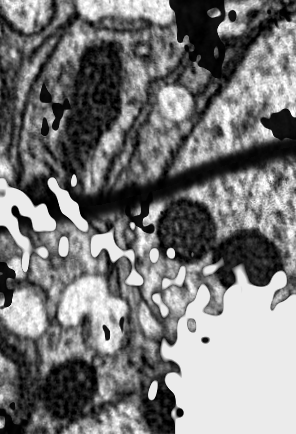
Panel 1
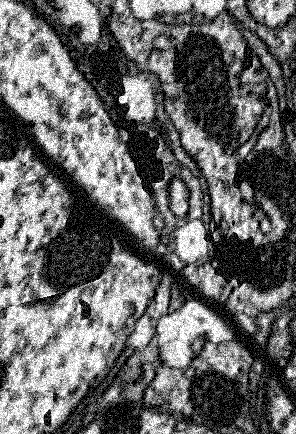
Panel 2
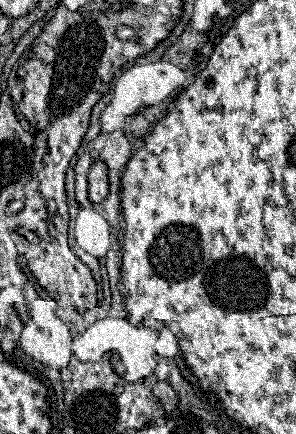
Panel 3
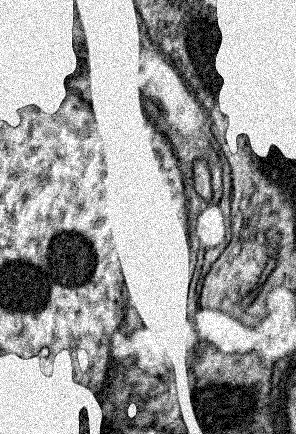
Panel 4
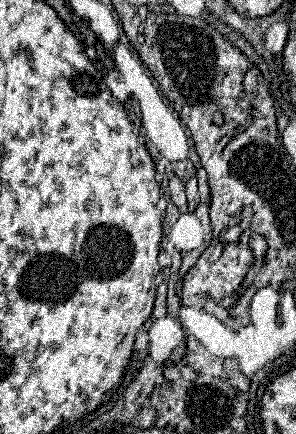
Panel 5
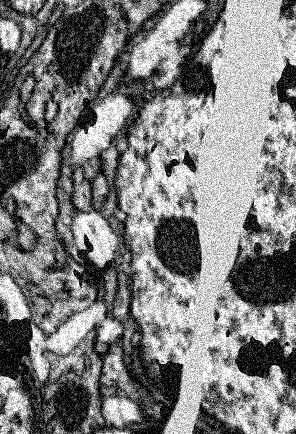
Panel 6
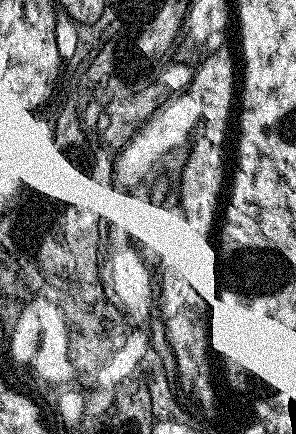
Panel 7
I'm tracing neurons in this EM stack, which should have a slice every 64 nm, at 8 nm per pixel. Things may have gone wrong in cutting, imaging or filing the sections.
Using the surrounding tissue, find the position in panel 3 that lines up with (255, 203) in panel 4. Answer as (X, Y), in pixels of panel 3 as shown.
(38, 203)

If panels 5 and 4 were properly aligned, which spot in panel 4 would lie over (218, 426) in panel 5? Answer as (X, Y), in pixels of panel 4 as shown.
(228, 424)

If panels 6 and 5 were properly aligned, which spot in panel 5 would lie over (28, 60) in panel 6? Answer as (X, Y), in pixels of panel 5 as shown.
(249, 63)

